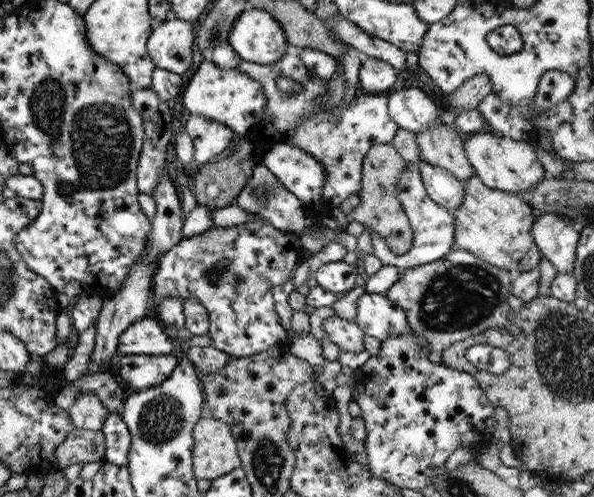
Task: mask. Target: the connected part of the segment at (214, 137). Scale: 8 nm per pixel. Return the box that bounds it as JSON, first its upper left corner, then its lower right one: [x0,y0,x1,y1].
[186,114,235,168]

